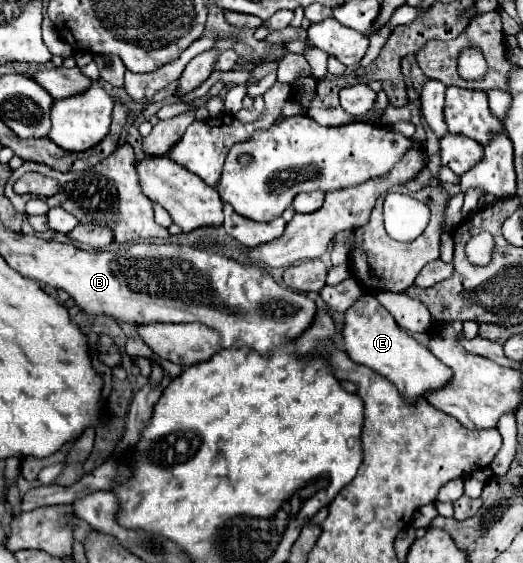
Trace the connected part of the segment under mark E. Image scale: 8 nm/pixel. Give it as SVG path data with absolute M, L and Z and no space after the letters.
M364 294L358 302L354 302L354 306L350 306L350 310L346 310L340 334L350 360L364 364L394 382L402 396L410 402L430 388L442 388L452 378L452 370L444 366L426 346L418 344L408 332L404 332L372 294Z

